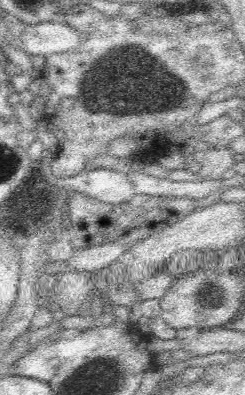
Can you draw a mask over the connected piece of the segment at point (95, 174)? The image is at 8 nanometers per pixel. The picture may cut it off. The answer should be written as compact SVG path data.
M95 168L89 172L81 170L71 180L73 180L71 188L91 194L108 203L124 203L135 194L131 182L125 178L125 174L107 170L107 168Z

